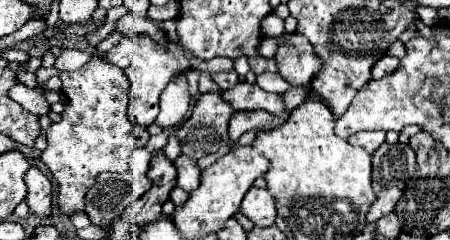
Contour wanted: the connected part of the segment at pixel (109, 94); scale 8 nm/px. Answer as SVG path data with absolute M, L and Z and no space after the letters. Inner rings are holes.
M91 55L91 59L77 71L63 71L61 75L63 81L63 93L67 95L67 105L61 115L59 123L53 123L47 131L47 147L41 155L43 163L51 169L59 183L59 209L65 215L71 215L75 211L83 211L83 199L87 189L95 183L95 177L103 171L135 171L130 168L130 157L136 149L144 148L150 138L146 127L131 123L127 119L127 91L129 91L129 81L127 75L121 67L115 67L113 63L105 61L99 55Z

